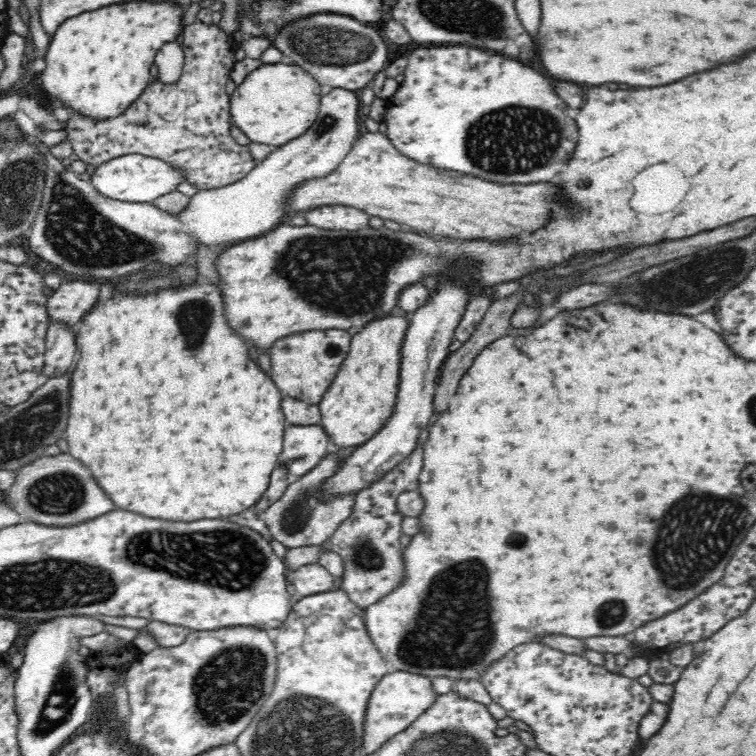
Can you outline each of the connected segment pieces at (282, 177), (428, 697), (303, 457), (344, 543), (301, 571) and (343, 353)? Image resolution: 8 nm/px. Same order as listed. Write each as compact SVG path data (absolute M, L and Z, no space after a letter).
M332 89L330 93L322 96L318 118L306 130L306 134L273 148L266 158L258 161L238 182L196 192L190 197L188 206L178 214L160 210L153 203L122 202L102 196L98 190L94 190L91 182L80 179L76 172L70 170L67 162L53 157L50 148L28 135L27 140L37 144L39 150L45 154L46 161L41 205L27 233L29 249L66 274L79 276L81 279L104 278L115 281L118 277L124 278L145 269L150 263L171 267L186 263L190 258L194 258L200 244L212 248L220 244L238 244L246 238L256 238L288 220L291 213L288 212L287 204L294 189L306 181L327 177L338 168L358 138L358 113L361 107L362 104L354 91Z
M390 671L385 674L382 682L378 682L378 686L374 688L366 706L362 736L363 749L367 754L376 752L395 734L406 730L434 702L436 696L432 691L432 680L428 677L404 671Z
M291 425L284 434L284 450L278 458L278 466L286 467L286 473L292 476L304 476L314 466L321 462L328 450L328 435L320 425L294 426Z
M417 443L409 457L404 458L392 470L386 470L378 480L370 483L370 486L362 488L355 494L355 503L353 514L348 517L329 538L327 547L342 557L343 575L341 576L341 589L346 591L346 595L354 604L366 608L377 603L383 597L386 597L390 590L394 590L402 578L404 578L404 563L402 563L402 520L403 514L396 506L397 498L402 492L417 490L418 478L420 476L423 464L423 444Z
M318 562L302 565L293 573L293 586L298 597L308 597L334 590L334 575Z
M310 330L290 334L276 340L270 348L270 376L286 397L318 405L347 358L350 345L350 334L346 330Z

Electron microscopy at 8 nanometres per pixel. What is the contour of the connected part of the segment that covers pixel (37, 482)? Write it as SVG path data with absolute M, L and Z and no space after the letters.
M69 452L57 456L42 455L18 469L14 484L4 493L4 499L24 521L48 526L74 526L116 510L114 502L94 482L92 472Z

